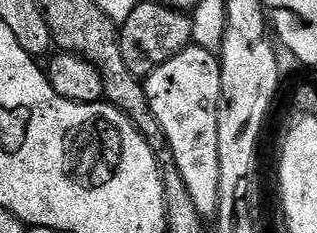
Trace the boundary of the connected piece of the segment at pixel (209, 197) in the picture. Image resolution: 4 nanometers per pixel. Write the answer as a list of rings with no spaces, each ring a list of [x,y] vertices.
[[[197,46],[184,47],[175,57],[171,57],[171,61],[163,61],[163,65],[159,65],[159,69],[144,76],[143,82],[147,93],[147,105],[151,105],[151,113],[163,129],[169,151],[175,157],[175,165],[179,169],[179,177],[183,177],[183,182],[187,185],[187,193],[191,195],[191,201],[195,203],[195,209],[203,217],[213,217],[217,214],[217,201],[219,199],[217,106],[221,92],[221,60],[214,52],[212,55],[207,48]]]

